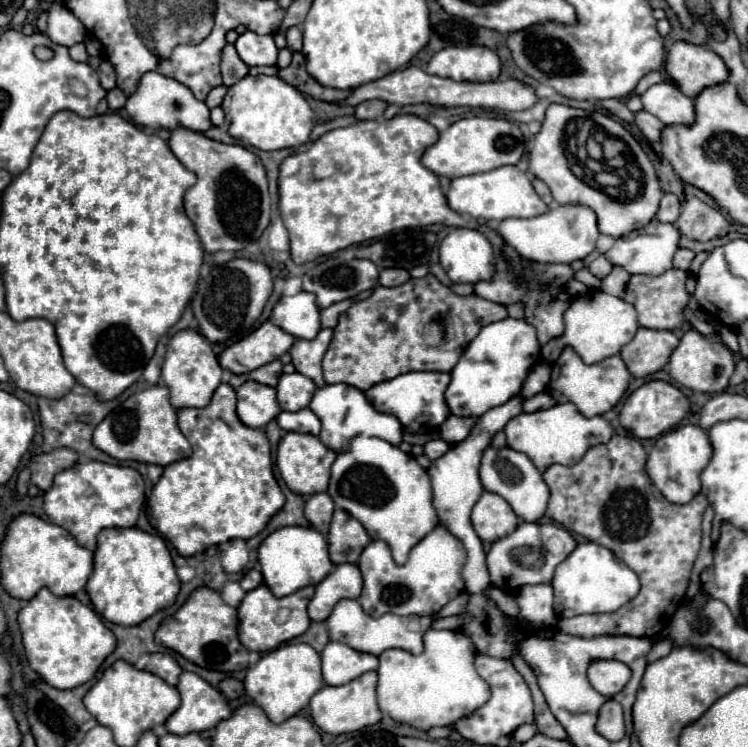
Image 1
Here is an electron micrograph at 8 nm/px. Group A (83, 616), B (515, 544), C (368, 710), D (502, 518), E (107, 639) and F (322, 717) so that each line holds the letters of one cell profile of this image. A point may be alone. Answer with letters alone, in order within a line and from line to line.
A E
B
C F
D

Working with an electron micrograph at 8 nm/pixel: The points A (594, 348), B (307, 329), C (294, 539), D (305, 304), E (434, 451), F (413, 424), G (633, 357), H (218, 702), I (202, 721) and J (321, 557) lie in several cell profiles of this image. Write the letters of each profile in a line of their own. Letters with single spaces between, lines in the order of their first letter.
A
B D
C J
E
F
G
H I

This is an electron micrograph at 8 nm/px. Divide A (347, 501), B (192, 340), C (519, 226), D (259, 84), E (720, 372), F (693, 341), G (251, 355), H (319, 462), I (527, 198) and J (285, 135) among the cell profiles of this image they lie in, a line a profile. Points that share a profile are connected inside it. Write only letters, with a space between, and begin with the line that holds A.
A
B
C
D J
E F
G
H
I

